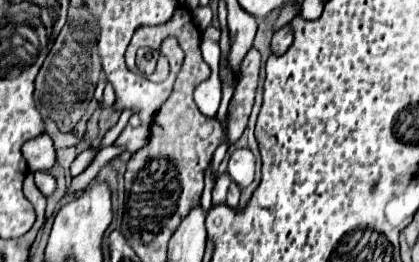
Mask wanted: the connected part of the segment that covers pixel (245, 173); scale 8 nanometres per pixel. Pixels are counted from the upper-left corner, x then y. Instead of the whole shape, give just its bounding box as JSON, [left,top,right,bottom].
[228,148,254,188]

